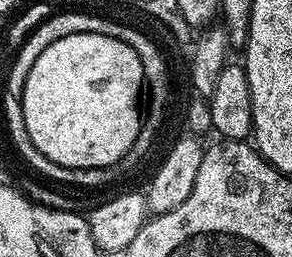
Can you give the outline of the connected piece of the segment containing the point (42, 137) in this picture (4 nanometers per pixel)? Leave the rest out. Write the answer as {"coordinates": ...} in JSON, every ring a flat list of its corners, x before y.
{"coordinates":[[67,33,35,59,19,98,27,135,51,163,67,168,116,166,143,124,143,63,118,37]]}

